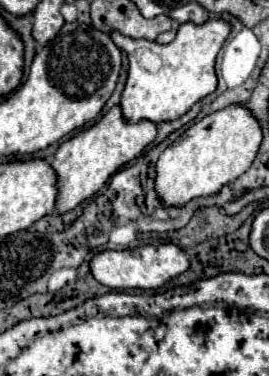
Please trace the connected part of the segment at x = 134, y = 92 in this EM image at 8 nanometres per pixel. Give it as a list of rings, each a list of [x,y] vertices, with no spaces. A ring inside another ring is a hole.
[[[222,19],[208,21],[200,27],[194,23],[184,23],[180,25],[176,39],[168,45],[158,45],[156,41],[146,39],[128,39],[120,33],[112,33],[112,41],[130,57],[130,65],[138,65],[128,69],[128,79],[120,97],[122,117],[128,123],[174,121],[188,113],[200,99],[214,93],[218,85],[214,61],[228,33],[230,25]]]

